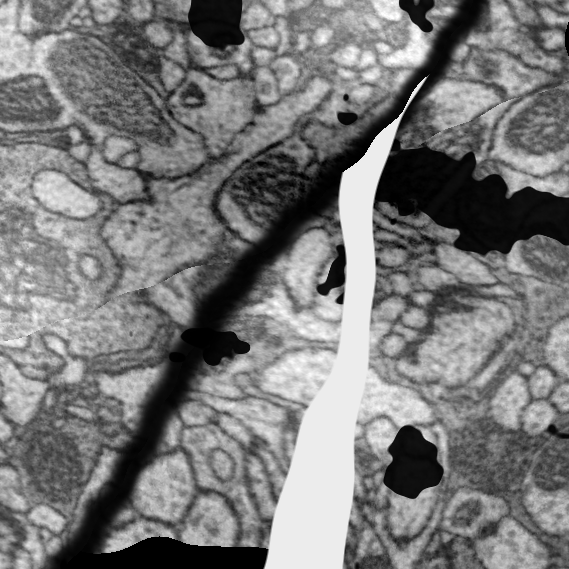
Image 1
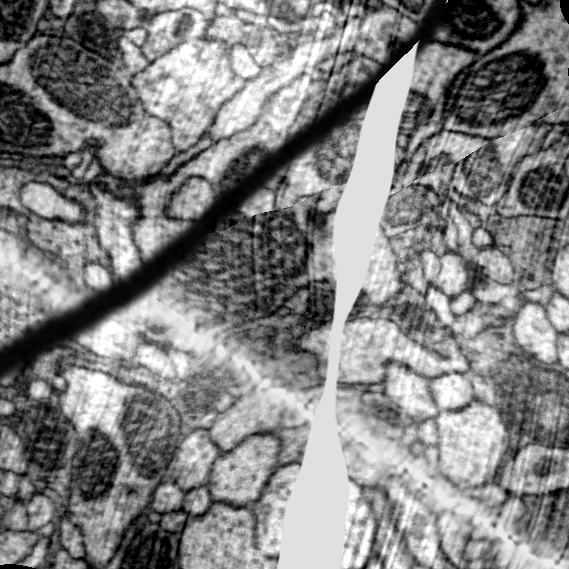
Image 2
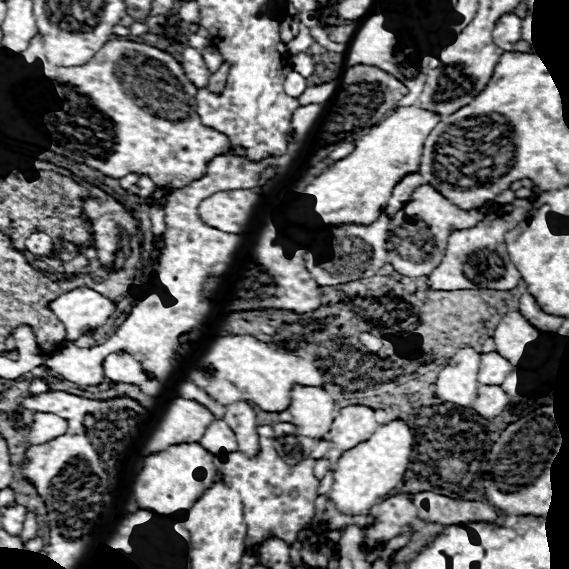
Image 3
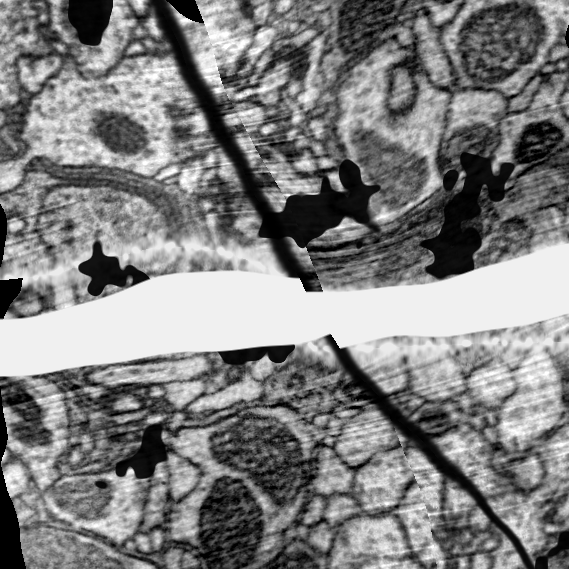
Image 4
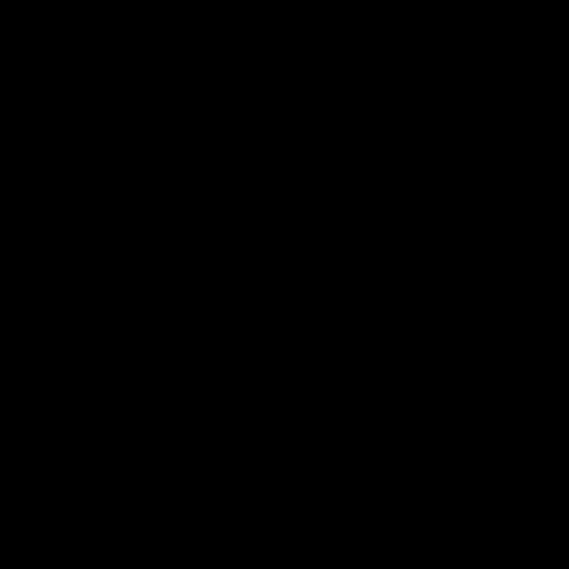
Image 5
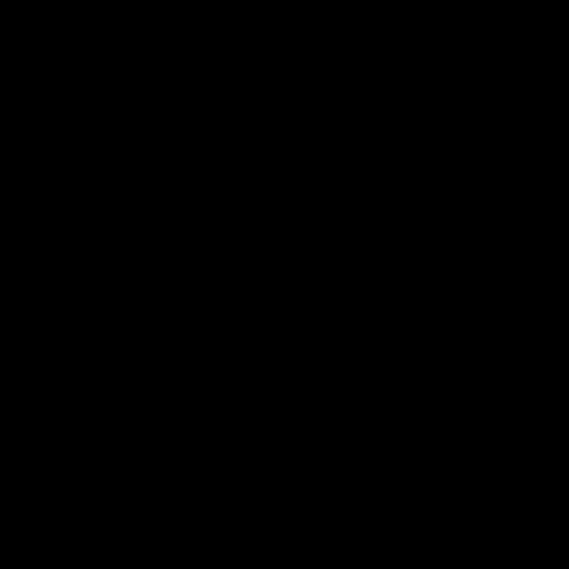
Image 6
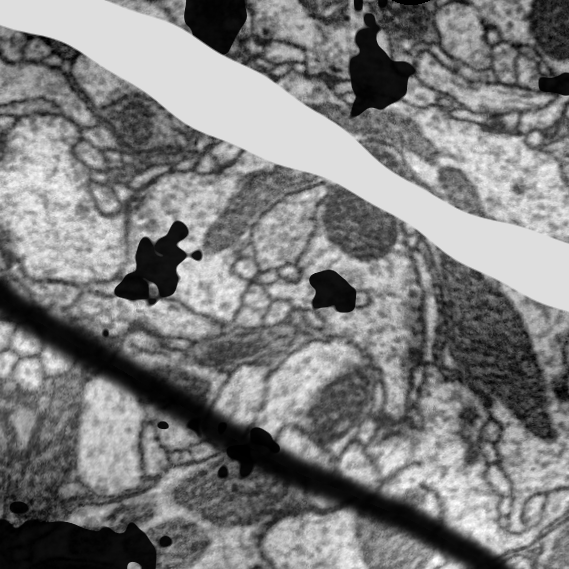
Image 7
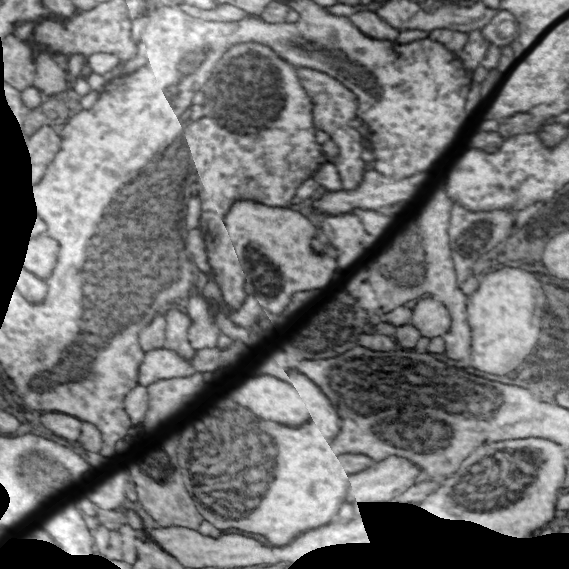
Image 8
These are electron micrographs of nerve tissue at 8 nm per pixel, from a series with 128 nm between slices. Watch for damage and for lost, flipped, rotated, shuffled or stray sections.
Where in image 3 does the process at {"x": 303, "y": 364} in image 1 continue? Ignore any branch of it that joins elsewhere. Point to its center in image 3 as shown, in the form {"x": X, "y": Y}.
{"x": 237, "y": 368}

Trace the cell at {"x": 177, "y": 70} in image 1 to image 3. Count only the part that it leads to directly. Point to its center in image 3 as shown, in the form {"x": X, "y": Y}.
{"x": 193, "y": 62}

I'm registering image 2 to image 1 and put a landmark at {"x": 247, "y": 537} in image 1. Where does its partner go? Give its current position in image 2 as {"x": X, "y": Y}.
{"x": 386, "y": 541}

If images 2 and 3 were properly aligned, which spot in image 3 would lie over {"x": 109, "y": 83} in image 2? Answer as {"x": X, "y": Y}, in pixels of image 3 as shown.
{"x": 177, "y": 94}

